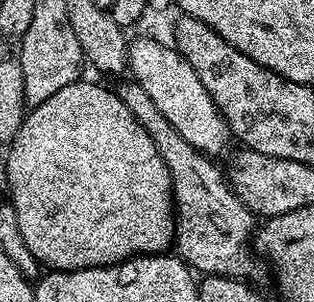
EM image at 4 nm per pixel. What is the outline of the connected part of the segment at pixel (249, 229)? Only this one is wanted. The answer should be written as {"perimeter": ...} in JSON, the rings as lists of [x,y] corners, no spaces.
{"perimeter":[[[130,78],[124,80],[124,84],[118,85],[117,88],[121,102],[125,102],[125,106],[129,106],[129,114],[133,114],[133,118],[137,118],[137,122],[141,122],[145,134],[149,134],[149,138],[153,138],[153,146],[157,146],[157,154],[161,154],[161,158],[169,170],[171,199],[175,202],[174,247],[177,249],[177,255],[199,274],[214,274],[232,278],[251,278],[247,276],[261,275],[264,265],[262,263],[254,264],[251,261],[253,252],[249,247],[257,228],[256,217],[237,198],[237,194],[227,182],[224,169],[218,168],[215,165],[218,163],[212,157],[205,156],[193,146],[189,146],[189,142],[185,142],[185,138],[181,138],[181,134],[177,134],[177,130],[173,130],[171,123],[165,119],[165,114],[161,114],[161,110],[157,110],[157,106],[149,98],[149,94],[145,94],[145,90],[141,90],[139,84]]]}

